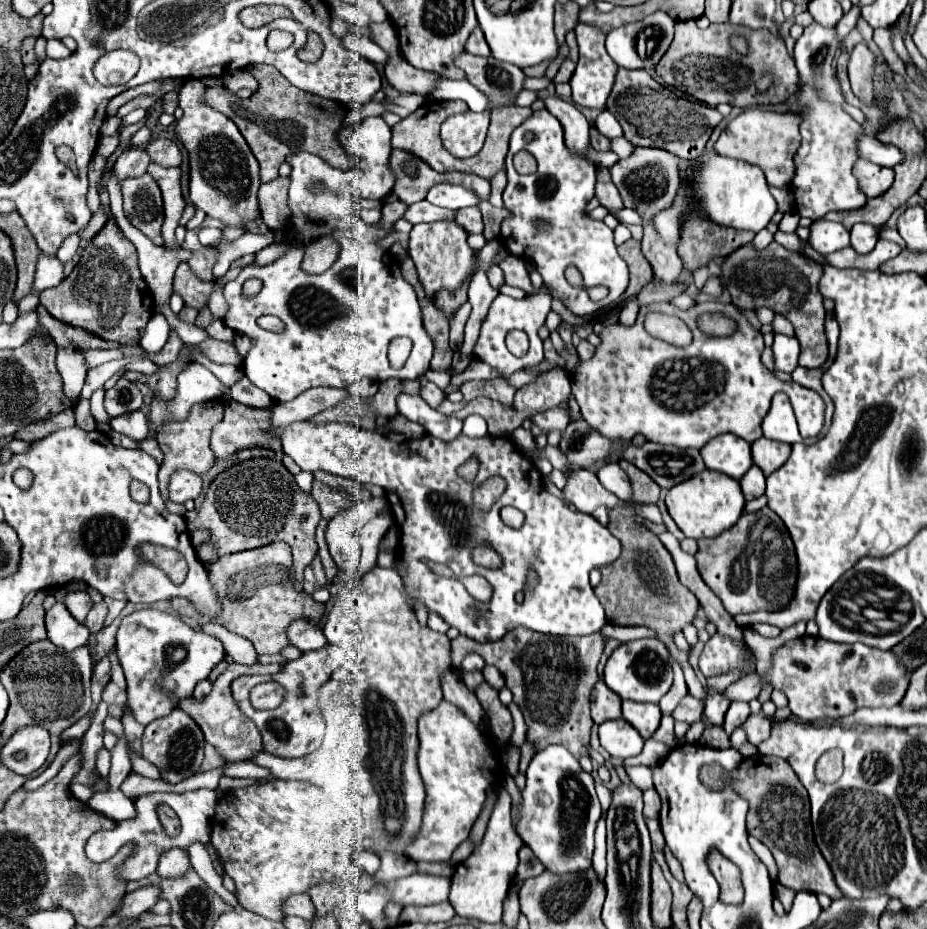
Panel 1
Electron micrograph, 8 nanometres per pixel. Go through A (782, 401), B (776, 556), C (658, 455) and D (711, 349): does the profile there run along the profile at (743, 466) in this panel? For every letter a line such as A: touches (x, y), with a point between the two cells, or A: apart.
A: apart
B: apart
C: touches (703, 459)
D: touches (726, 433)

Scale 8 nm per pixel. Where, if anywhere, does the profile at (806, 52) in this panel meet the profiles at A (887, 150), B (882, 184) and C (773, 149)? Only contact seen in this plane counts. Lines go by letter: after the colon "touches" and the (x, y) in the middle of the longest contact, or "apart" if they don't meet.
A: touches (858, 145)
B: touches (858, 181)
C: touches (798, 147)

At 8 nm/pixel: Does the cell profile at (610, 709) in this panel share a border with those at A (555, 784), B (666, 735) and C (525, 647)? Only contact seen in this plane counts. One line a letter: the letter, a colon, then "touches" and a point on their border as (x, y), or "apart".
A: apart
B: apart
C: touches (589, 701)

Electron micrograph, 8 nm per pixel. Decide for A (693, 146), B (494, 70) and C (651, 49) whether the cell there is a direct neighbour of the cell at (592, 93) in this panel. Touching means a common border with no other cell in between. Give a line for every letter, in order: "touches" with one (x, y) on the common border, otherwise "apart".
A: touches (611, 88)
B: apart
C: touches (608, 53)

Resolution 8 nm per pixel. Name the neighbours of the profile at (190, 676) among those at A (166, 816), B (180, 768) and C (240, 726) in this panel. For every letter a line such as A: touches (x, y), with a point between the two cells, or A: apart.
A: apart
B: touches (160, 717)
C: touches (181, 698)

